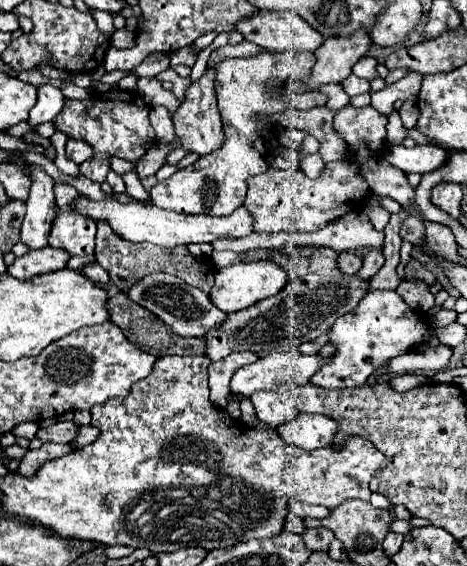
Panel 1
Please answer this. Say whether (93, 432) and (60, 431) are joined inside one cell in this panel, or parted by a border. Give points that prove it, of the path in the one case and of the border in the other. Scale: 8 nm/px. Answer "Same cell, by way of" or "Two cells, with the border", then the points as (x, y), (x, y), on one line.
Two cells, with the border (70, 444), (74, 444), (74, 441), (79, 433), (81, 426)

